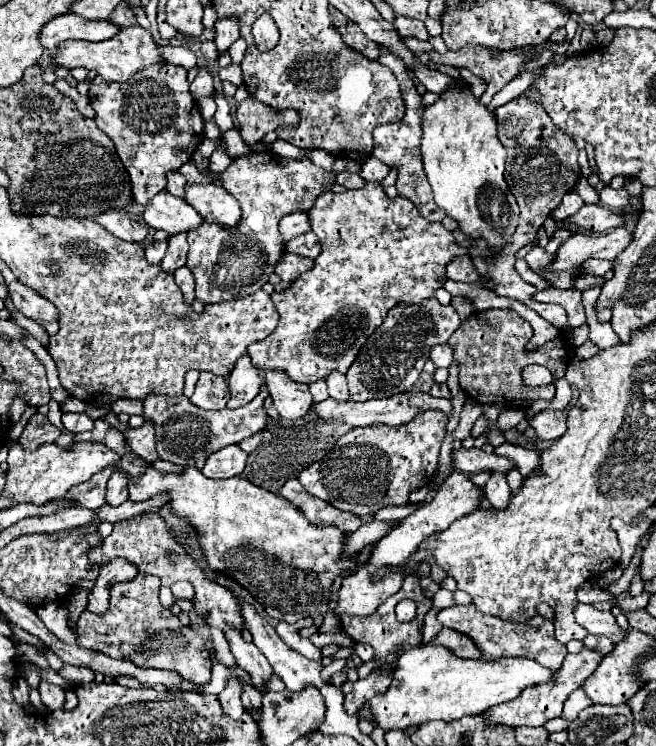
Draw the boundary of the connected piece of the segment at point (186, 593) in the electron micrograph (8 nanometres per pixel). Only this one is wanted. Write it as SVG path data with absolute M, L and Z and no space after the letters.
M180 581L172 585L172 593L176 599L192 599L194 597L194 587L188 581Z

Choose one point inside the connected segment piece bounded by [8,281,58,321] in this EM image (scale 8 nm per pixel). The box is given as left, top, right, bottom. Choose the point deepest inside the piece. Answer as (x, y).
(30, 304)

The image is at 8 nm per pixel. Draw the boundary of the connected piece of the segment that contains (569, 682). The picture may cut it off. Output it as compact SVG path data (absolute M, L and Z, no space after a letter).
M584 647L580 653L568 653L560 671L554 673L552 681L542 683L542 685L534 685L534 687L526 687L526 691L522 691L518 695L518 699L506 701L498 707L490 707L488 713L486 713L488 723L490 725L508 725L508 727L520 727L520 725L538 727L538 725L548 723L554 717L560 717L562 703L566 701L566 697L586 681L586 677L598 667L600 661L602 661L602 653L598 653L594 649L588 649L588 647Z

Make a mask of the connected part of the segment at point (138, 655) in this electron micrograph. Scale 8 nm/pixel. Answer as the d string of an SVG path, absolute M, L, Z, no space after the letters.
M136 575L136 579L126 583L114 583L110 589L110 609L106 615L94 615L94 613L82 613L78 621L78 643L82 647L106 653L108 657L116 659L132 659L138 667L156 667L156 669L168 669L178 671L184 679L192 679L198 685L206 685L210 681L210 651L204 645L204 639L194 633L190 627L184 627L176 615L172 615L168 609L164 609L158 601L158 589L160 579L152 575Z

